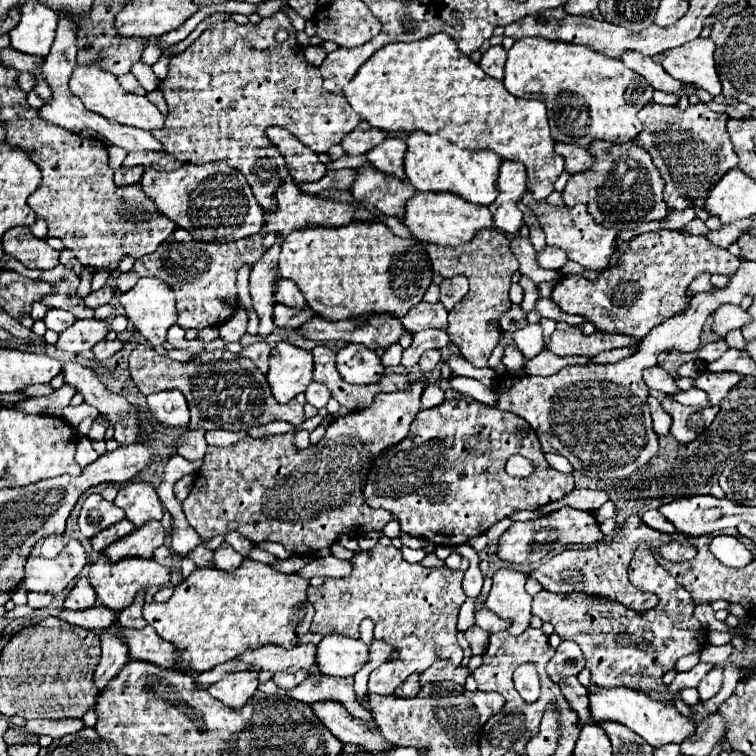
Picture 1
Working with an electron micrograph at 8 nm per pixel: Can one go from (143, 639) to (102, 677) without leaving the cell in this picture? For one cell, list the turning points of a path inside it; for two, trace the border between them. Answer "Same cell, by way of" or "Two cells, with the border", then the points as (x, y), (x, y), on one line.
Two cells, with the border (119, 626), (117, 636), (119, 636), (119, 638), (121, 638), (121, 640), (123, 640), (123, 642), (125, 642), (125, 644), (127, 645), (130, 660)

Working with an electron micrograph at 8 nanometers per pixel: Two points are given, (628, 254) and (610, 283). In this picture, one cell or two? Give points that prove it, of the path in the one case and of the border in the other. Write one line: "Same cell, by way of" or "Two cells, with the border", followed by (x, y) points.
Same cell, by way of (620, 269)

